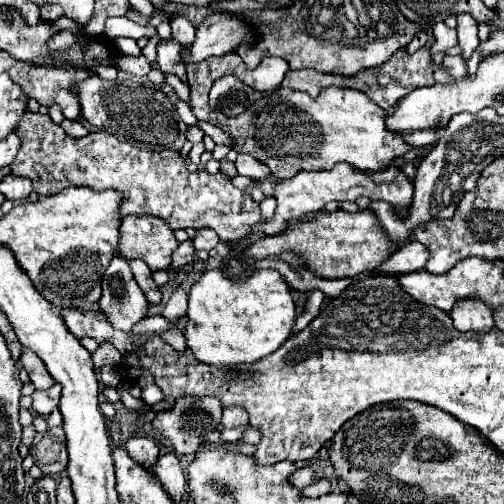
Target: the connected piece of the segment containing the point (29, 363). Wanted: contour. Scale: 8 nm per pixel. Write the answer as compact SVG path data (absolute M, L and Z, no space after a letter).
M23 349L21 357L19 357L19 363L27 371L29 379L35 383L37 389L49 389L55 383L53 377L49 375L49 371L45 369L43 361L31 349Z

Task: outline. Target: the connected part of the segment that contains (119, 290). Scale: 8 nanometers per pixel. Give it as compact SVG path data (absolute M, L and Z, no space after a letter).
M113 257L103 277L103 295L99 301L107 321L119 331L131 331L135 323L147 317L147 297L133 279L131 267L121 257Z

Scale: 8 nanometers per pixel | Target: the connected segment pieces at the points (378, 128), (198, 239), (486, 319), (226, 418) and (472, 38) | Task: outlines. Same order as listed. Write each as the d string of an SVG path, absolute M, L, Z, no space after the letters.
M201 61L201 65L187 67L187 83L191 87L191 107L199 121L209 121L221 127L233 139L233 149L237 153L249 153L257 161L265 163L273 175L279 179L289 179L299 171L323 171L331 169L335 163L345 161L361 171L381 171L389 167L395 157L405 155L411 147L403 137L395 137L383 129L383 109L375 105L365 93L341 87L322 88L317 99L311 99L303 91L295 89L275 89L267 97L259 99L239 117L219 117L207 109L207 93L215 81L215 75L239 73L237 67L223 63L217 67L213 61Z
M199 229L191 241L195 251L211 251L219 243L219 237L215 237L215 231L211 229Z
M461 301L452 309L451 319L455 323L455 329L459 331L487 333L495 327L493 311L487 309L487 305L481 305L479 301Z
M227 407L223 409L223 419L221 425L223 427L241 427L249 423L249 415L243 407Z
M457 15L457 33L459 33L459 47L463 49L463 59L469 57L477 45L479 45L479 37L477 37L477 21L471 15Z

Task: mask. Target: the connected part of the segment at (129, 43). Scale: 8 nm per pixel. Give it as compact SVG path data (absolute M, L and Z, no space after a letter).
M122 37L116 39L116 48L126 55L140 56L143 55L142 49L132 38Z

